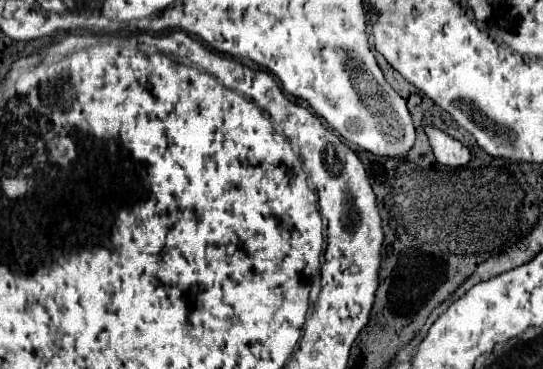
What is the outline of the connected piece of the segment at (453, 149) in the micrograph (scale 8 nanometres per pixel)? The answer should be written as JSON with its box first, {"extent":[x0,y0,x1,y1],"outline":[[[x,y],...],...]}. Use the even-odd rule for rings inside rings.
{"extent":[424,123,470,167],"outline":[[[426,123],[424,125],[424,133],[428,137],[428,143],[432,147],[432,153],[434,153],[436,161],[440,161],[442,165],[448,165],[448,167],[464,167],[470,161],[468,147],[464,147],[460,141],[452,139],[442,129],[434,127],[432,123]]]}

